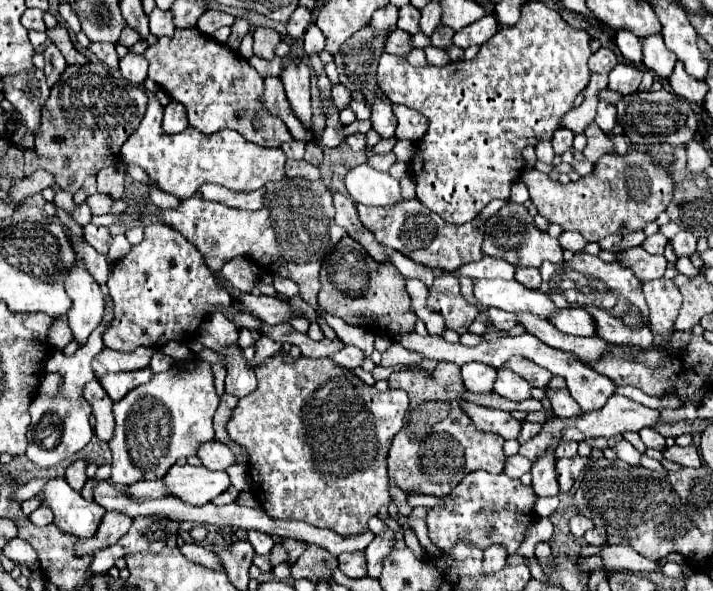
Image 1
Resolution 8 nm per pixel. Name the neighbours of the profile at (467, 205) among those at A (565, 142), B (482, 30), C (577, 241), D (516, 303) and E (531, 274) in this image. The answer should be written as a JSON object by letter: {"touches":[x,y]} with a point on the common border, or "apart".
{"A":{"touches":[555,131]},"B":{"touches":[490,38]},"C":"apart","D":"apart","E":"apart"}

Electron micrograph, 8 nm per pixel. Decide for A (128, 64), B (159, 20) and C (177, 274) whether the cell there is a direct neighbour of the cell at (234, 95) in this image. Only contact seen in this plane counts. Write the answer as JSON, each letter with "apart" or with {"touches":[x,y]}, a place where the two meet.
{"A":{"touches":[147,64]},"B":{"touches":[168,36]},"C":"apart"}

